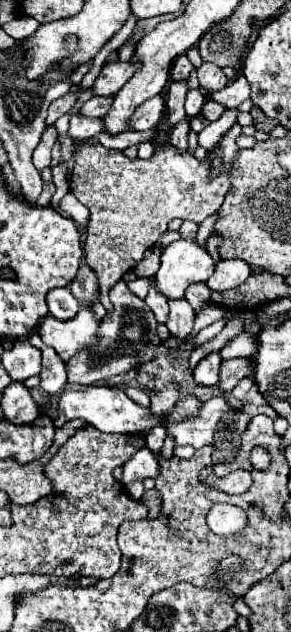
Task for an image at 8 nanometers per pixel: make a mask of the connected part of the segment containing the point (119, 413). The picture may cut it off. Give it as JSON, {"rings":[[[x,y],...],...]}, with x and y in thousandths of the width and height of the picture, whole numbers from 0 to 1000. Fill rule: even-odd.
{"rings":[[[302,611],[289,617],[227,617],[227,620],[206,623],[206,633],[199,633],[199,665],[186,665],[186,671],[213,674],[234,665],[282,661],[309,674],[323,674],[330,680],[364,684],[364,687],[454,687],[454,684],[474,684],[474,680],[509,680],[509,677],[529,677],[543,671],[564,671],[564,665],[632,665],[632,655],[674,655],[674,652],[687,652],[687,639],[694,636],[674,633],[667,627],[639,627],[584,652],[570,652],[550,661],[529,661],[515,655],[515,646],[474,642],[412,614]]]}

